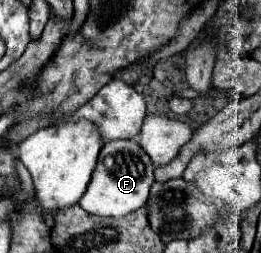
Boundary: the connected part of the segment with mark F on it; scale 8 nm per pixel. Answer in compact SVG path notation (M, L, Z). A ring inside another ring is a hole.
M111 140L103 146L101 154L99 154L99 162L97 168L91 176L91 182L85 190L85 194L79 200L79 206L95 216L101 218L121 218L127 216L135 210L139 210L149 196L149 188L155 182L153 178L153 162L151 158L145 154L145 150L141 150L141 146L135 140ZM105 158L113 158L113 168L105 166Z

